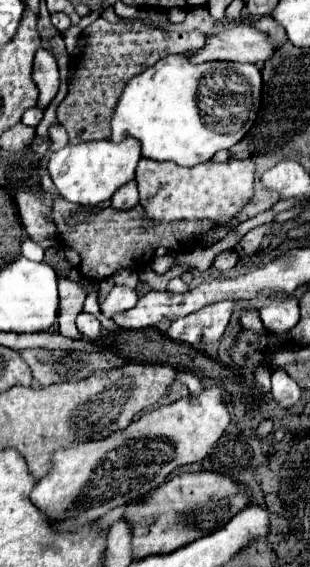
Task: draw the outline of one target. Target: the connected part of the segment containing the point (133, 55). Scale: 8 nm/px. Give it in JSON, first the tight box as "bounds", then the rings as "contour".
{"bounds":[56,16,206,142],"contour":[[[98,16],[90,26],[86,26],[78,38],[76,50],[70,56],[68,74],[68,94],[60,102],[56,116],[66,128],[70,142],[86,140],[108,140],[110,132],[82,132],[84,124],[96,124],[108,116],[120,96],[120,88],[136,74],[154,66],[158,60],[170,54],[184,54],[196,50],[204,44],[206,36],[200,30],[192,32],[166,32],[142,22],[118,22],[112,24]]]}

